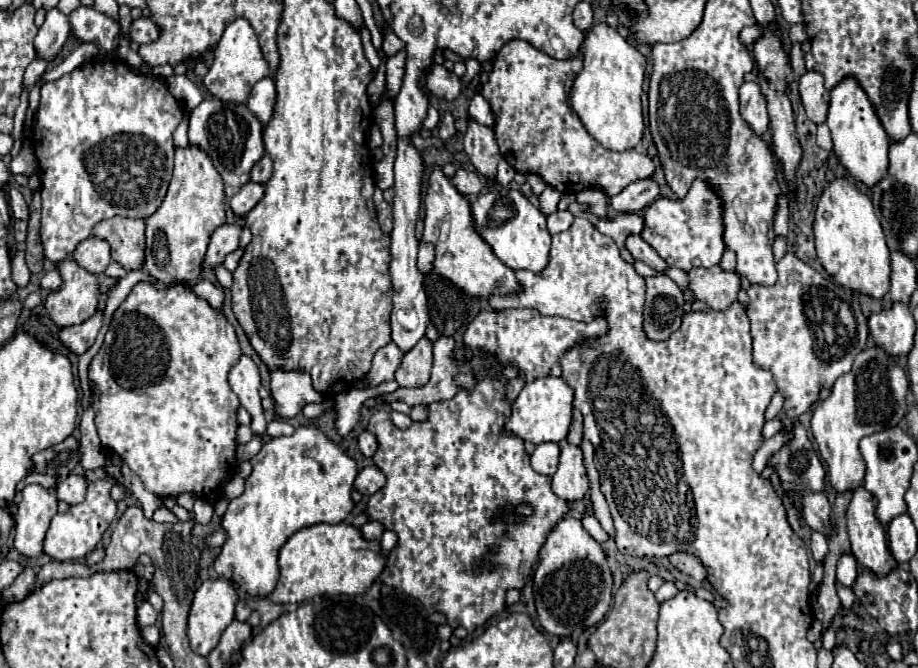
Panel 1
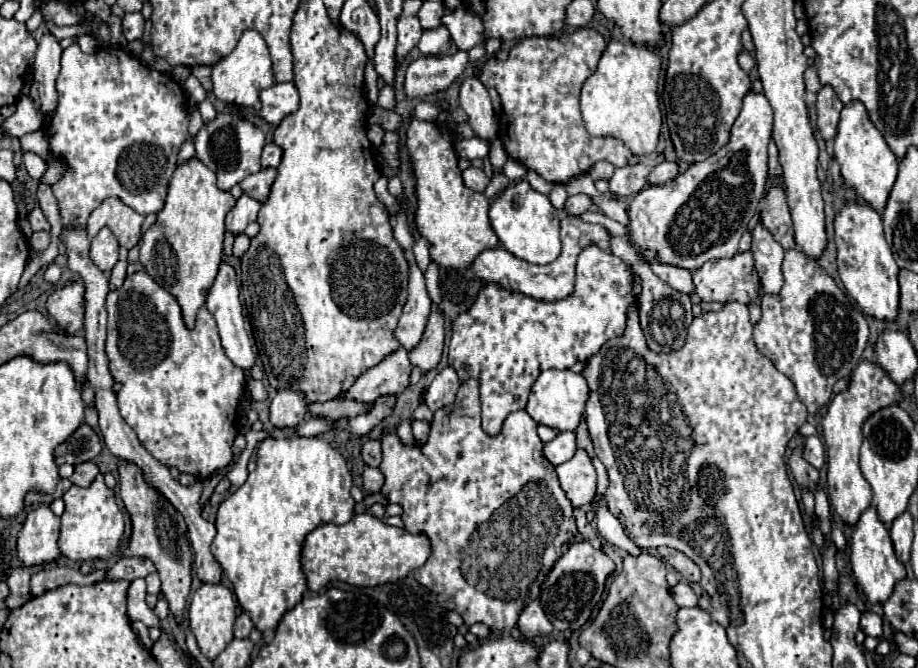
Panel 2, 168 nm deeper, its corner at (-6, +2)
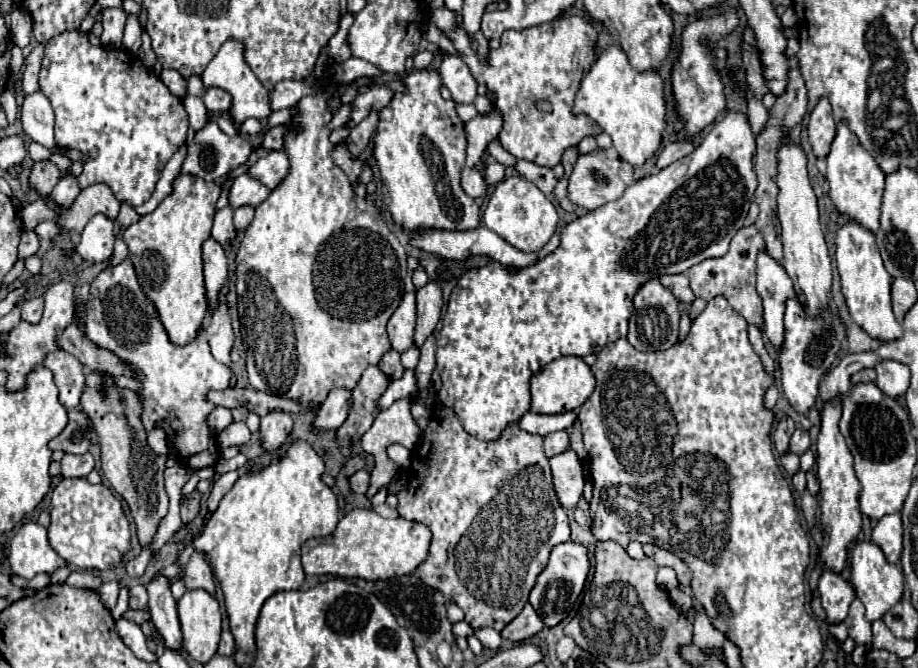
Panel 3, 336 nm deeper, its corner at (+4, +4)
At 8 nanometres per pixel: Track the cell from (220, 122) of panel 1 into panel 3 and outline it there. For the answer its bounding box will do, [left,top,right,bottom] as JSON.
[181,122,253,180]

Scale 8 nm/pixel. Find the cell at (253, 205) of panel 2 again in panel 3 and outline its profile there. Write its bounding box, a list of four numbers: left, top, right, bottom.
[229,174,271,208]

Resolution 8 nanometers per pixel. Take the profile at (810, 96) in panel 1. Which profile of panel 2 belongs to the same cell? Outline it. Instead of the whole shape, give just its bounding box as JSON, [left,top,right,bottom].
[817,86,843,140]

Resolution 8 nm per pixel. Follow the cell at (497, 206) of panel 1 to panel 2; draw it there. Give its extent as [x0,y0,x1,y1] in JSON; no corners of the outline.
[489,180,561,264]

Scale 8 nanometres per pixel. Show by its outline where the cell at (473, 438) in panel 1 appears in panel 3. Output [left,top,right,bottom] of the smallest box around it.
[397,408,569,632]

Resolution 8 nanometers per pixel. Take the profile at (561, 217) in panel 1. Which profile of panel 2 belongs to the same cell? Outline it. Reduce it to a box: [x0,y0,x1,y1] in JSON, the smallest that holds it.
[565,194,593,216]

